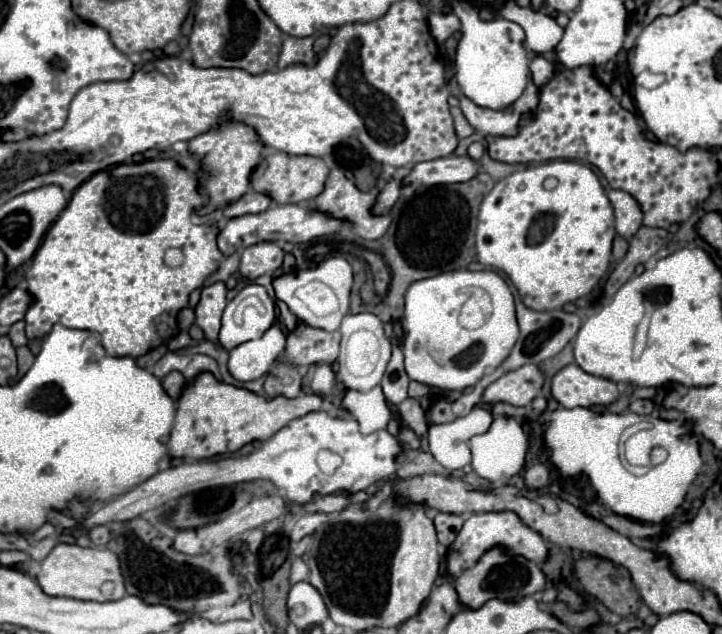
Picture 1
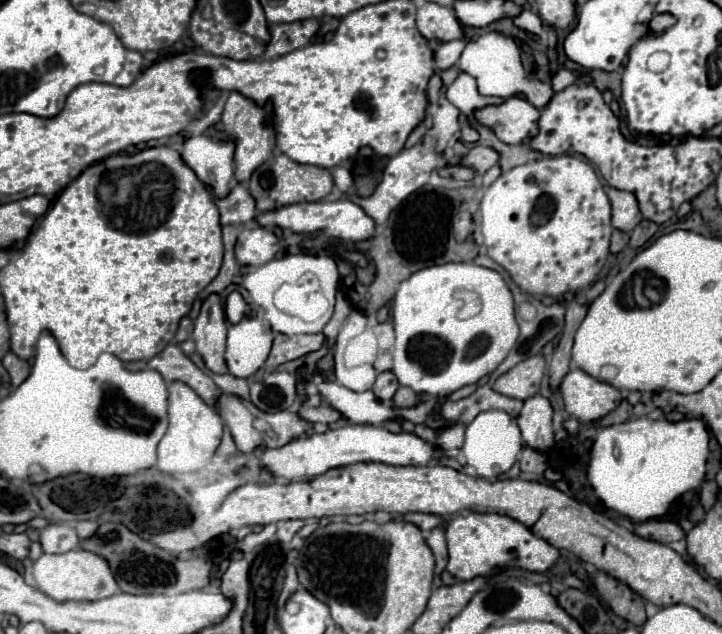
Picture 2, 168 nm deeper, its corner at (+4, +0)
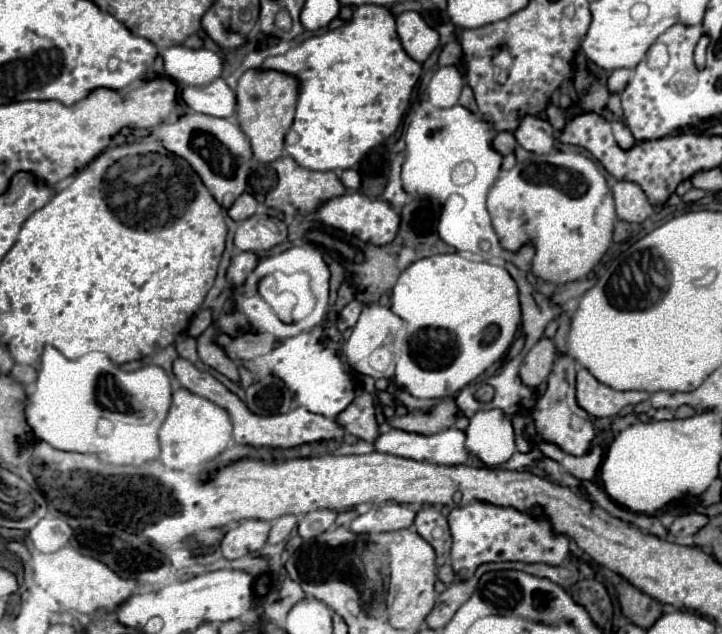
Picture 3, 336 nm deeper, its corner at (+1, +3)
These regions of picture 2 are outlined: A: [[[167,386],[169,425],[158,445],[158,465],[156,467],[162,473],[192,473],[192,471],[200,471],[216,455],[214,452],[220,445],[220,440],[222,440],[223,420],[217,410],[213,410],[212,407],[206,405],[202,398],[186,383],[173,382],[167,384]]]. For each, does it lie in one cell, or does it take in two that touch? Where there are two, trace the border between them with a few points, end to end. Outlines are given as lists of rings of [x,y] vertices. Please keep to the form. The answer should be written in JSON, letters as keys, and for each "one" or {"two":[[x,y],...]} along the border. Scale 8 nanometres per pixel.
{"A":"one"}

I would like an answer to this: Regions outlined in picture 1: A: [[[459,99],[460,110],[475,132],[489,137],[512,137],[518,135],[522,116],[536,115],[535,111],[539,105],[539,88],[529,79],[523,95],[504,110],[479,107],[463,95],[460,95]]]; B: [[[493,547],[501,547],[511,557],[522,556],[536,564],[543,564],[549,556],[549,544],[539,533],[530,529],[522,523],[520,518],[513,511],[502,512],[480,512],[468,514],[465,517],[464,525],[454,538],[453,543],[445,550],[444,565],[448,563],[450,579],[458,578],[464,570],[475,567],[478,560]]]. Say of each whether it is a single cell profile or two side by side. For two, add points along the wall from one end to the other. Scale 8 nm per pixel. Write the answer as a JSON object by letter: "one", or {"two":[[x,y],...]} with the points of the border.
{"A":"one","B":"one"}

